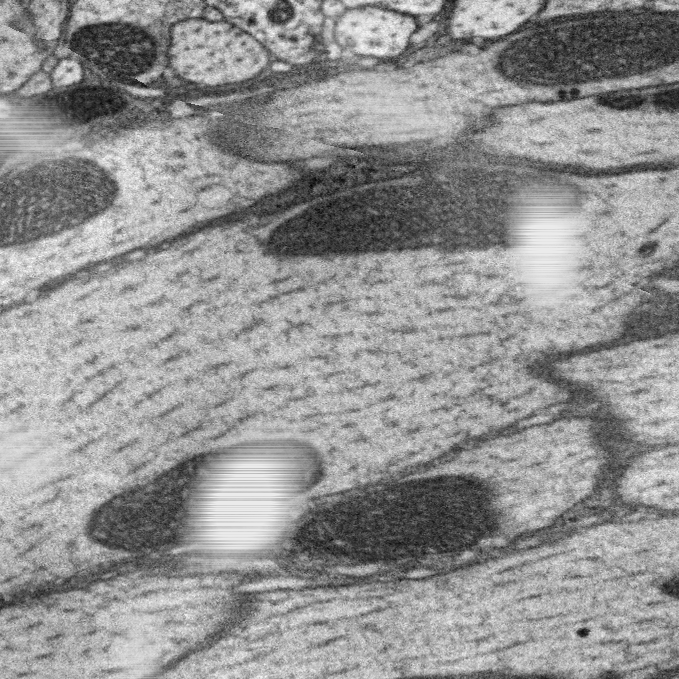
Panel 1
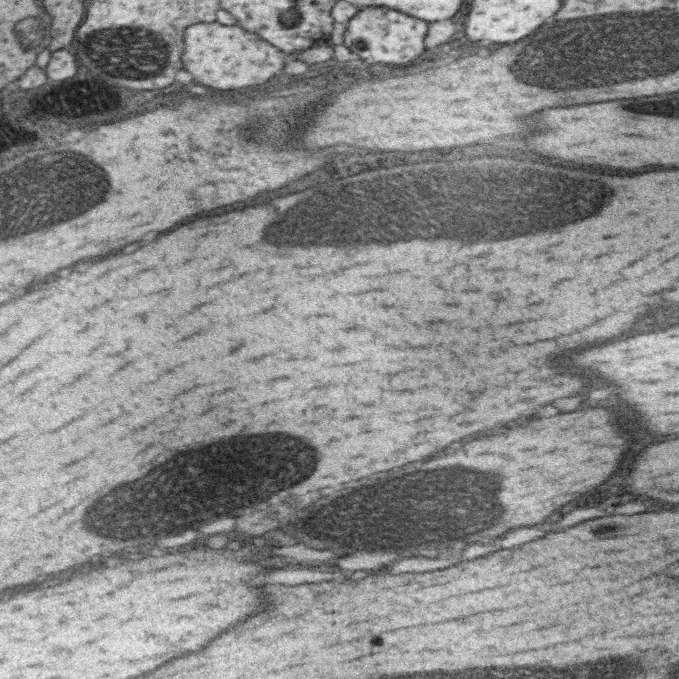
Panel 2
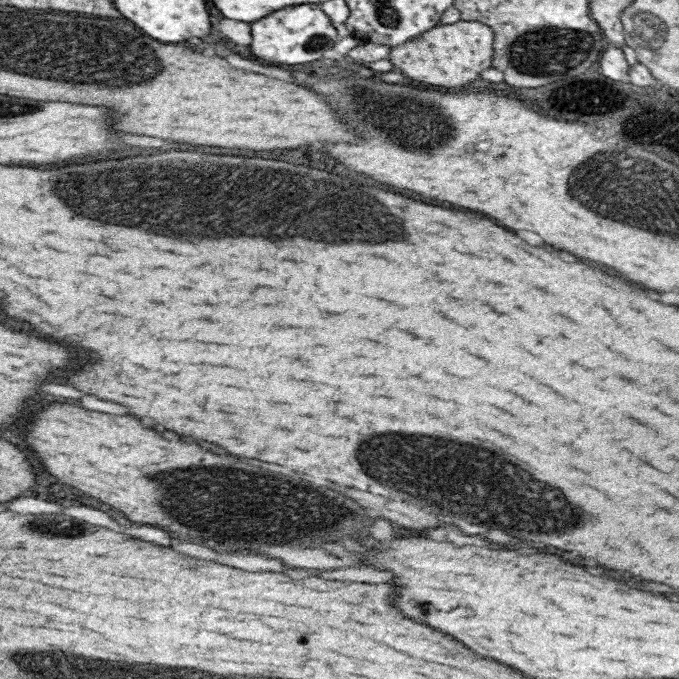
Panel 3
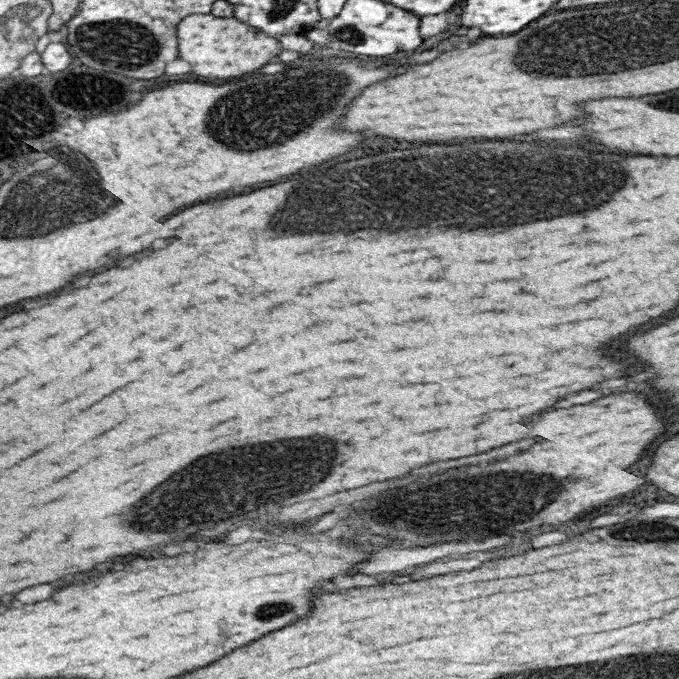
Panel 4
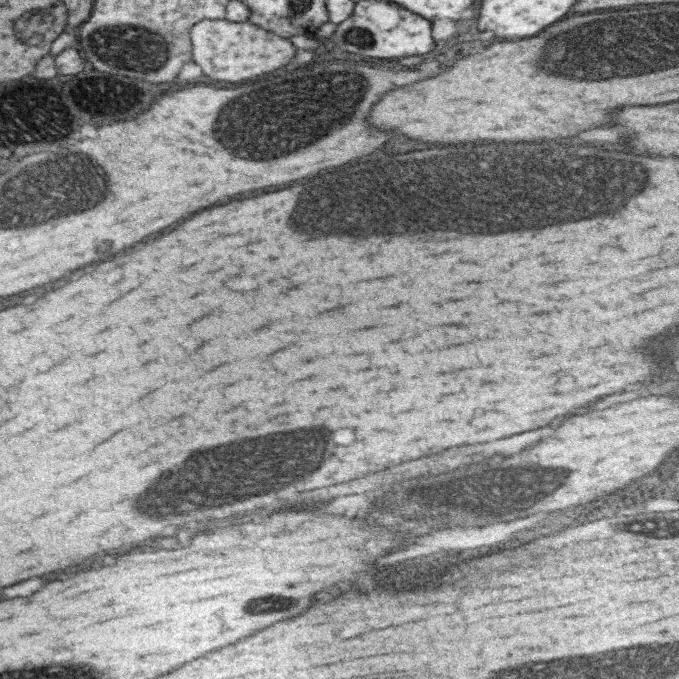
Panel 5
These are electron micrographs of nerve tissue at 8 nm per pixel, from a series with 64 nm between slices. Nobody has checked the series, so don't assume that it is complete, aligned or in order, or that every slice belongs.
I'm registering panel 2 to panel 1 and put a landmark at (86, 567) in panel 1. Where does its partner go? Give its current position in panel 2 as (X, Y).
(75, 562)

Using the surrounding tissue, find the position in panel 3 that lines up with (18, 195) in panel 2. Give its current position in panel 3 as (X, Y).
(660, 195)

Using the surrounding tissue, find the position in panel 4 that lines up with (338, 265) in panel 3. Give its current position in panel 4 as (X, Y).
(329, 259)

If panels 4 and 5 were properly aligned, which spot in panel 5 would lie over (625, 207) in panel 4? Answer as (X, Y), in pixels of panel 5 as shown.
(636, 213)

